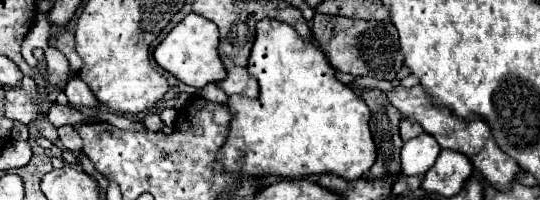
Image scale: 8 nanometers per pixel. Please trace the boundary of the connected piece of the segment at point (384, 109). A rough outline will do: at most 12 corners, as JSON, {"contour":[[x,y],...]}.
{"contour":[[379,90],[361,98],[371,110],[377,162],[367,178],[401,170],[401,114]]}

